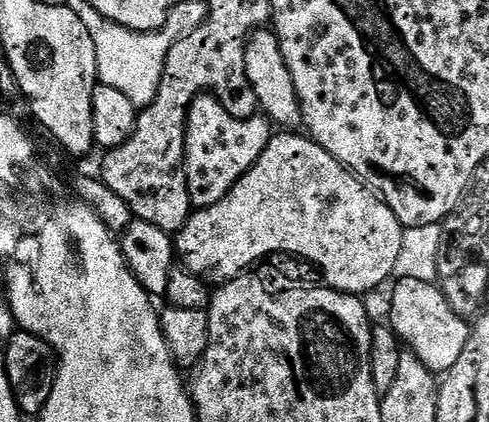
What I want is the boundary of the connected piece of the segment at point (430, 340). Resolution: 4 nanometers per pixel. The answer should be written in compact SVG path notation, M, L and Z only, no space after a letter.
M399 278L394 284L388 323L399 340L436 375L444 375L460 359L470 334L469 322L452 311L451 305L433 282Z

